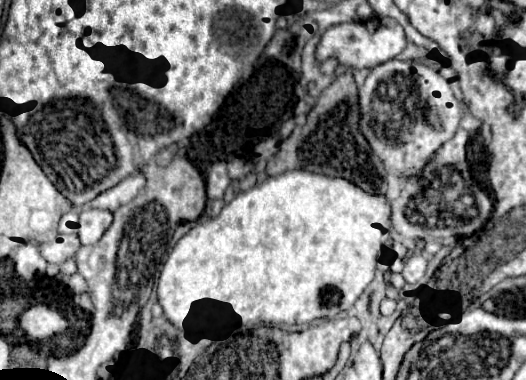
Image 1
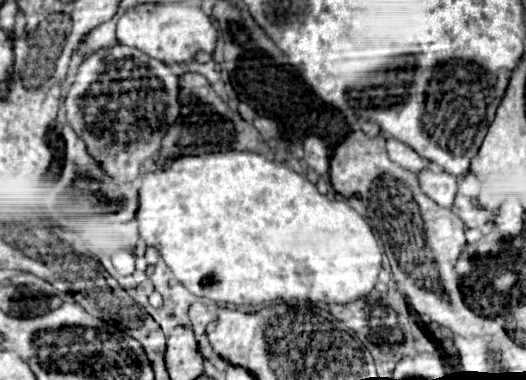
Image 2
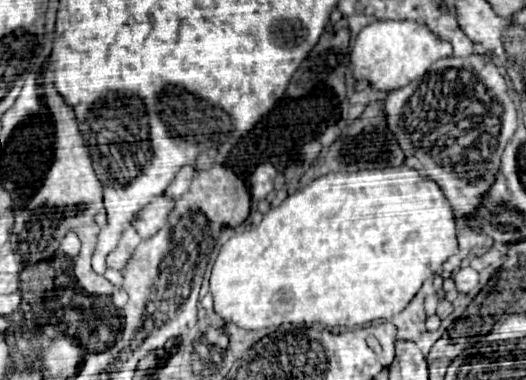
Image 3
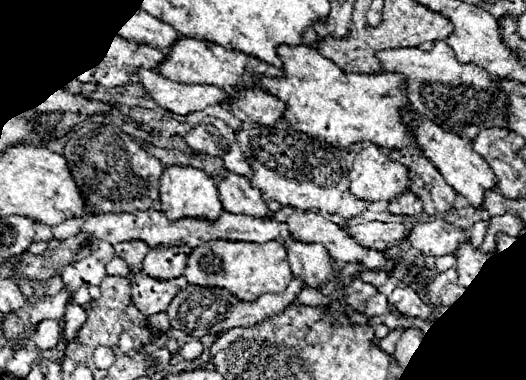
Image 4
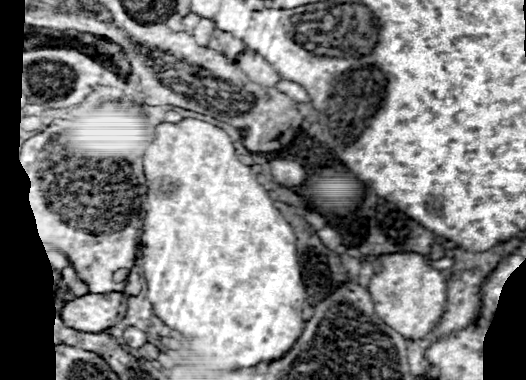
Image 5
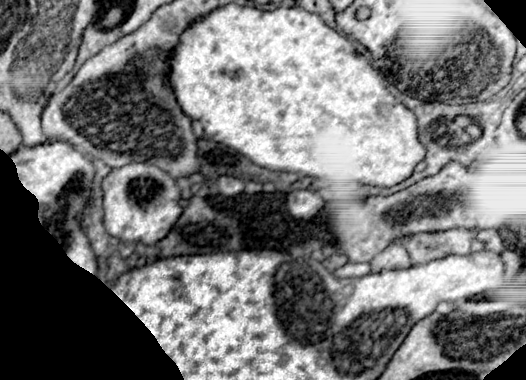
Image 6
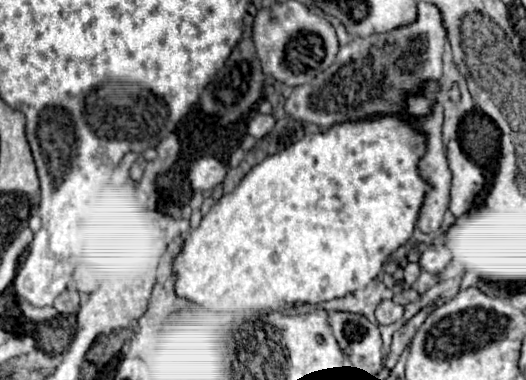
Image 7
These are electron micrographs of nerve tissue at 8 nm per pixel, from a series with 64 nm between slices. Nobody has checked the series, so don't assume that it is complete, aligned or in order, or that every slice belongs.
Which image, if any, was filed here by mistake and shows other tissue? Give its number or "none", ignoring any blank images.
4

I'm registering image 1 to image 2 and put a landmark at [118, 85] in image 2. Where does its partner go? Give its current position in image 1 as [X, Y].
[410, 94]

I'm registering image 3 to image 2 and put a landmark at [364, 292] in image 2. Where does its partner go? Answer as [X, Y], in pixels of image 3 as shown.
[224, 322]

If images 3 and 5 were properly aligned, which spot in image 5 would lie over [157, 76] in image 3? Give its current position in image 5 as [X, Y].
[394, 68]

